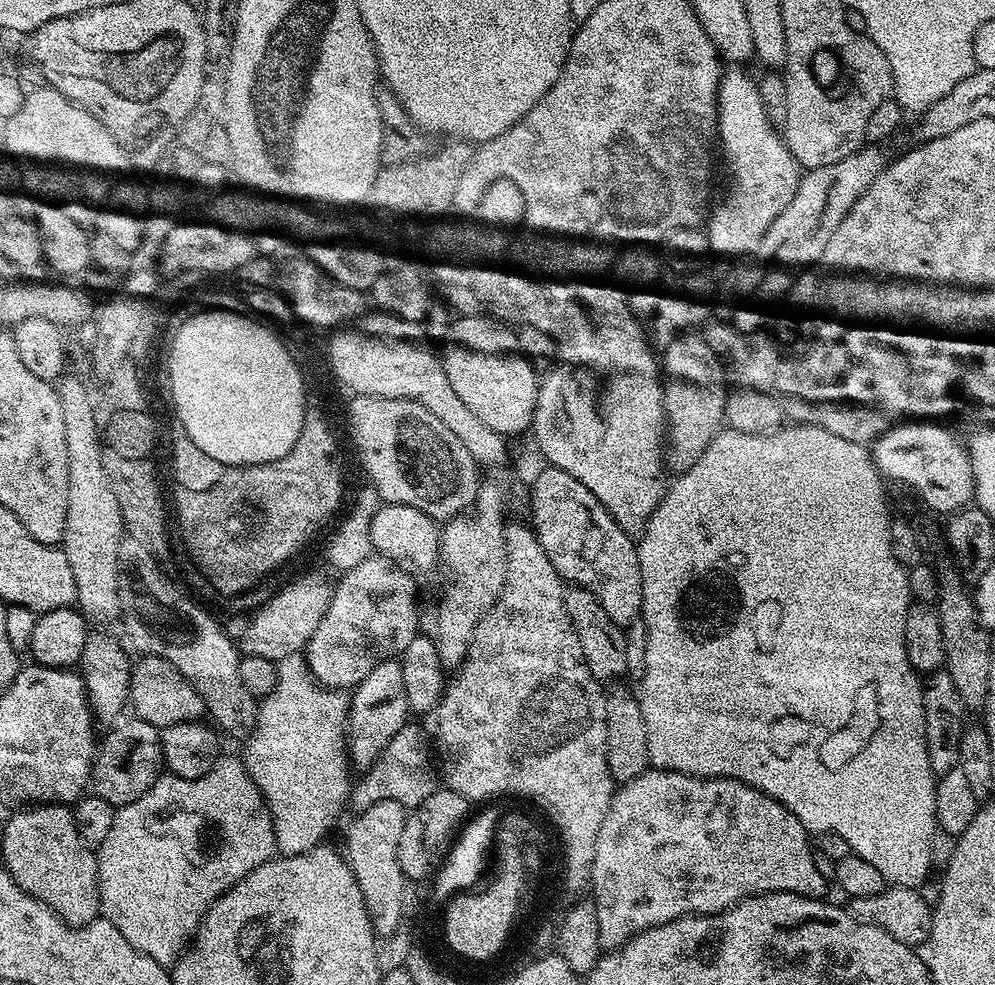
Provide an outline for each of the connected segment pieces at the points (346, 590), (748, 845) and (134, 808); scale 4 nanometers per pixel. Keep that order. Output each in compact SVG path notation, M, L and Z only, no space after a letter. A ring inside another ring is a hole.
M379 554L367 556L354 570L335 581L332 601L318 622L306 649L308 671L317 684L333 690L351 690L383 660L399 657L418 634L416 580L397 561Z
M649 770L638 774L638 778L623 781L613 791L612 801L608 807L606 818L602 822L602 830L598 830L598 842L594 846L594 866L590 881L590 898L598 912L598 938L600 947L604 950L621 948L628 940L632 940L639 932L645 932L647 928L662 926L671 920L677 920L683 916L709 916L715 912L725 912L727 908L733 908L740 900L747 896L761 896L767 892L793 892L799 896L827 897L830 888L829 881L818 874L818 866L814 866L814 844L810 841L810 833L807 828L794 818L786 806L782 806L774 798L770 798L764 792L754 790L737 780L731 780L725 776L687 776L681 772L665 772L663 770Z
M221 755L202 778L187 780L162 774L134 802L121 804L114 814L114 826L106 834L106 842L98 846L98 878L100 879L100 916L118 929L118 934L154 962L171 966L180 959L196 934L196 928L219 896L226 894L250 870L262 866L277 855L272 815L264 796L250 778L239 755ZM213 824L220 835L220 845L207 856L204 853L204 828Z

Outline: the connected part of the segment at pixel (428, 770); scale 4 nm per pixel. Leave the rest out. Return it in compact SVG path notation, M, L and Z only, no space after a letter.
M415 722L404 724L357 784L355 781L349 795L351 811L361 812L381 800L398 802L409 810L416 808L438 787L438 772L433 759L432 762L430 760L430 754L432 748L425 732Z

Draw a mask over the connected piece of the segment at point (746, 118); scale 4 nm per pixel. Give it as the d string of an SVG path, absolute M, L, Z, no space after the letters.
M725 71L721 75L716 115L718 144L721 149L724 147L732 185L728 188L728 197L711 209L706 220L706 235L713 253L740 258L756 247L762 234L770 228L770 222L774 222L790 198L794 198L802 169L784 144L783 135L766 118L759 83L746 73Z

